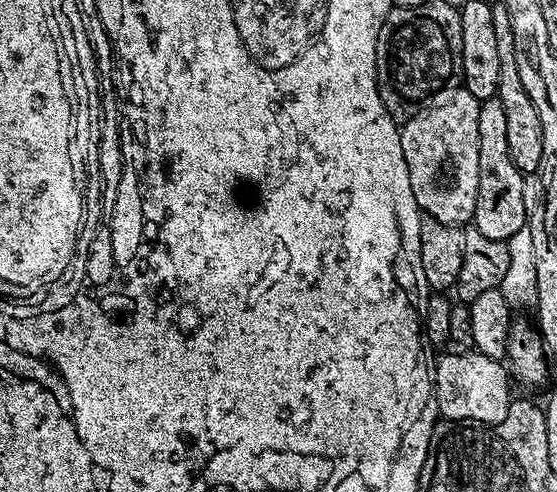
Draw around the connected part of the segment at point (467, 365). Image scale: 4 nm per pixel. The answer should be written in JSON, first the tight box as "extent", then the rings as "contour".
{"extent":[433,351,513,425],"contour":[[[474,351],[444,352],[442,356],[443,358],[433,365],[433,401],[438,412],[449,421],[499,425],[501,419],[509,415],[513,400],[513,385],[504,362]]]}

